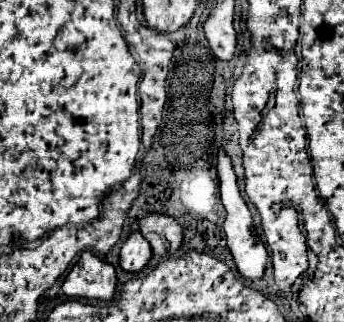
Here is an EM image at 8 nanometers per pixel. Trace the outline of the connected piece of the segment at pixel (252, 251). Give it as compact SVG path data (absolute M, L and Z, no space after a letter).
M224 150L218 152L218 162L216 162L216 170L218 170L218 180L220 180L220 200L226 208L226 220L224 220L224 232L226 232L226 240L228 240L228 248L234 256L234 262L236 262L236 268L238 272L246 278L246 280L258 280L262 278L264 274L264 268L266 268L266 258L268 258L268 252L262 244L262 240L258 236L254 236L252 232L252 214L238 190L238 184L236 184L236 174L232 170L232 162L228 158L228 154Z

